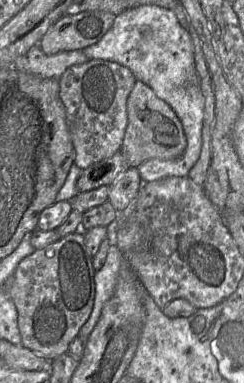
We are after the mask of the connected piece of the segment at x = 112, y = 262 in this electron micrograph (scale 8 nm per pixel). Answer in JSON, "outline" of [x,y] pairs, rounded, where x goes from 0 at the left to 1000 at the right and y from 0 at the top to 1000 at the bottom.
{"outline":[[[455,640],[422,697],[389,710],[385,799],[365,836],[328,859],[320,877],[336,888],[361,885],[410,830],[422,799],[463,773],[504,679],[504,661],[475,640]]]}

